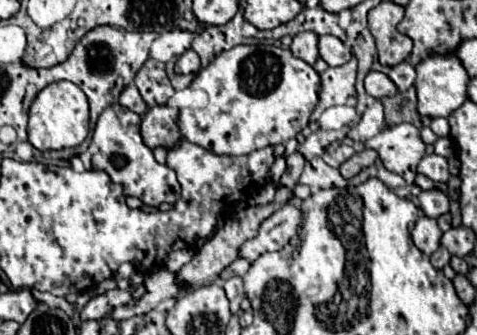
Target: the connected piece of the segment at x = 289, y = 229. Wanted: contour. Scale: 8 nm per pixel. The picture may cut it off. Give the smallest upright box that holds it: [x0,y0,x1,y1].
[240,204,302,260]

